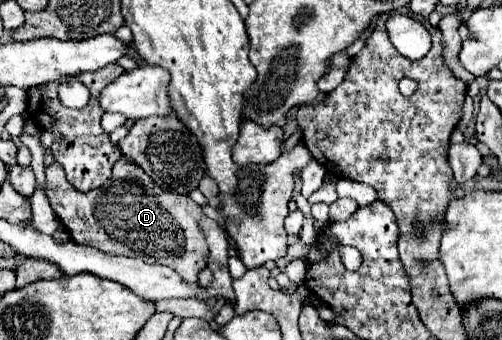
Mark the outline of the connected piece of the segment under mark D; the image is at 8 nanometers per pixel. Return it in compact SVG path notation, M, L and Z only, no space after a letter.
M118 160L106 186L78 192L68 184L62 166L52 162L46 166L46 194L70 238L78 244L90 244L110 254L134 256L152 264L170 266L188 284L196 284L198 274L206 268L208 246L198 228L202 208L186 194L160 188L138 164Z

